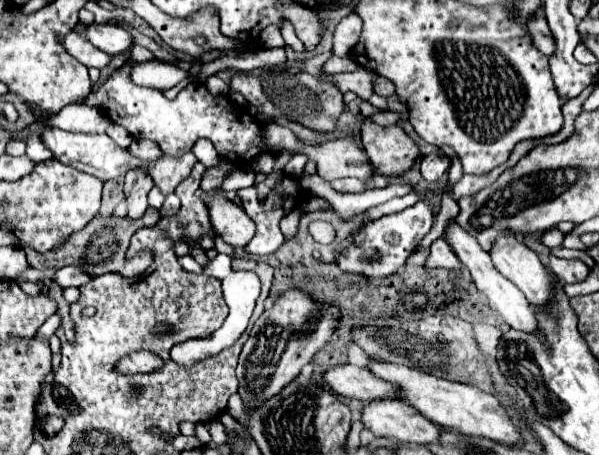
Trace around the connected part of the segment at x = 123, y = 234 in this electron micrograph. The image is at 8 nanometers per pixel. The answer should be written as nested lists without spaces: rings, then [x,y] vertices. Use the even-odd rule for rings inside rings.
[[[148,210],[144,214],[144,218],[140,220],[130,220],[130,218],[92,218],[88,222],[86,228],[82,228],[80,232],[72,234],[72,238],[68,238],[68,242],[64,242],[64,246],[58,246],[56,250],[48,252],[48,254],[36,254],[34,250],[24,250],[26,252],[26,260],[32,268],[38,270],[50,270],[50,268],[62,268],[62,266],[78,266],[94,276],[104,274],[104,272],[116,272],[116,274],[124,274],[124,276],[136,276],[142,274],[150,264],[152,264],[152,252],[150,250],[142,250],[140,254],[136,254],[134,258],[126,258],[126,250],[130,246],[130,236],[140,230],[146,228],[150,224],[156,224],[160,220],[160,212],[158,210]]]

